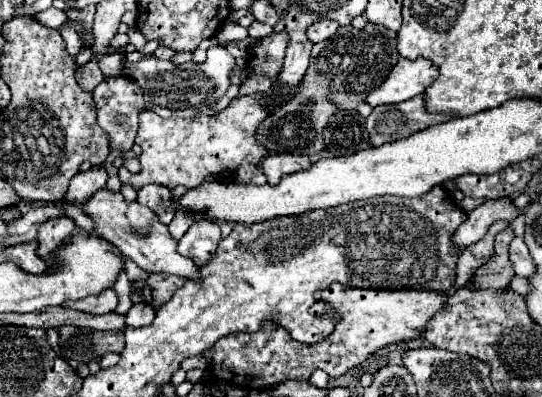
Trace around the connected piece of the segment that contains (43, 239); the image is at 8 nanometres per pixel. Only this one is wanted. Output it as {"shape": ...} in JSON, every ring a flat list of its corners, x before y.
{"shape":[[66,216,48,218,38,228,38,250,36,250,36,254,40,258,50,258,52,252,56,252,62,246,62,242,70,236,74,226,76,226,74,220,70,220]]}

